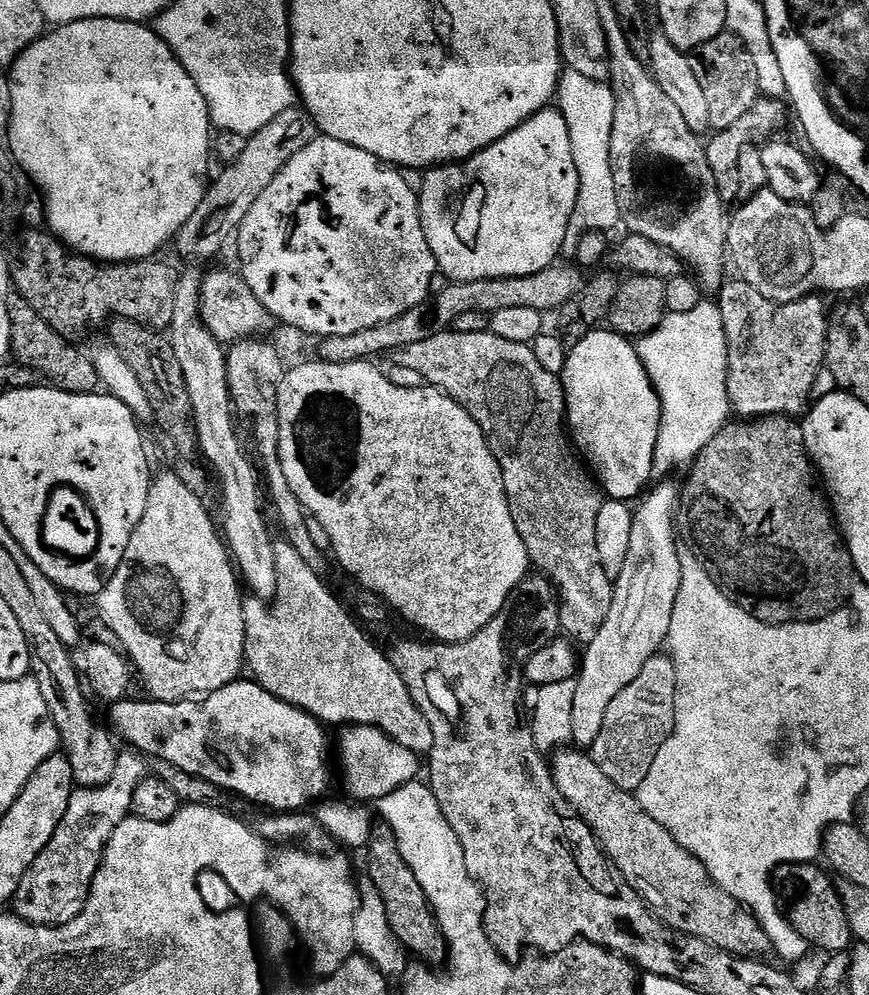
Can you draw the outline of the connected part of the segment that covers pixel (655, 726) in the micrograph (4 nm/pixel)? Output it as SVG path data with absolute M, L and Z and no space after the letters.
M658 654L650 658L650 662L642 666L638 678L634 678L634 682L630 682L614 702L610 702L610 710L606 710L606 719L602 721L598 738L594 738L590 755L598 770L602 770L614 786L635 793L642 782L646 782L648 768L654 766L654 758L658 750L662 750L662 742L666 738L666 718L672 714L674 693L676 675L672 658Z

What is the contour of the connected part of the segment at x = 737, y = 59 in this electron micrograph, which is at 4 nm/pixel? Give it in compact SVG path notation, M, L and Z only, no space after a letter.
M727 30L710 38L710 42L692 49L688 61L690 70L694 70L694 78L698 78L702 86L713 133L726 130L738 118L742 118L761 95L758 70L754 70L754 58L750 58L750 50L746 50L744 43Z

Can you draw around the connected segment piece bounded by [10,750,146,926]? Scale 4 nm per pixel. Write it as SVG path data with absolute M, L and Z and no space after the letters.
M135 750L127 751L121 751L117 755L114 774L110 778L110 782L97 788L77 787L73 791L70 806L66 806L66 814L62 818L58 830L54 830L54 838L50 838L46 850L42 850L42 854L38 854L38 858L34 858L30 870L20 884L20 889L10 901L11 907L16 907L13 908L15 915L20 916L23 920L28 920L31 924L49 926L69 924L71 920L78 918L78 914L84 909L84 904L88 900L92 889L92 879L96 877L96 872L100 869L106 846L116 827L123 820L129 819L134 790L144 781L146 775L145 757Z

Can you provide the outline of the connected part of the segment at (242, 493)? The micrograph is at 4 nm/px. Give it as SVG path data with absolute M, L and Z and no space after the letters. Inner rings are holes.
M188 272L176 282L176 301L174 318L170 329L170 339L174 358L182 366L182 378L188 391L192 420L196 424L196 443L201 457L208 459L210 467L220 479L220 508L224 511L222 536L228 545L228 551L253 597L265 602L276 599L276 563L272 549L273 537L268 537L268 528L264 516L260 513L262 492L248 481L248 460L240 449L240 440L236 437L236 424L232 421L234 409L232 395L228 392L228 360L220 341L214 339L210 330L200 319L200 286L198 275Z

